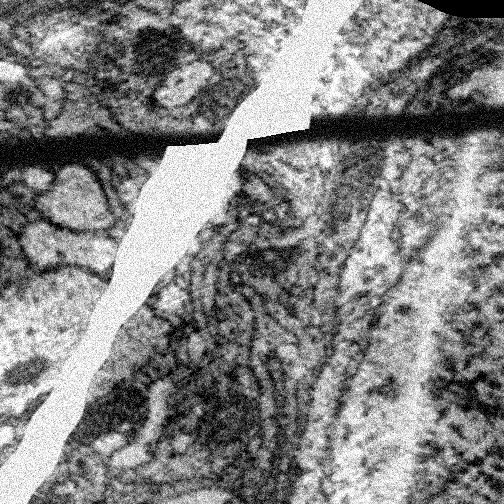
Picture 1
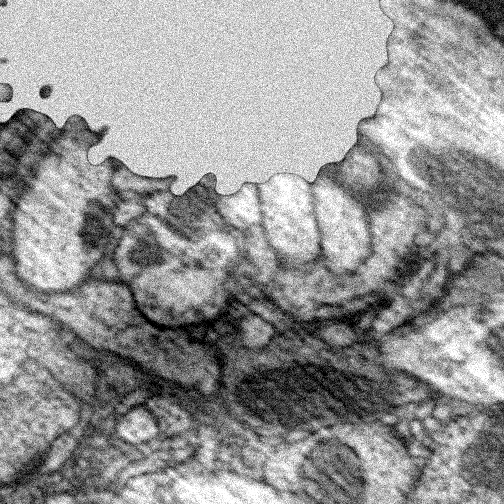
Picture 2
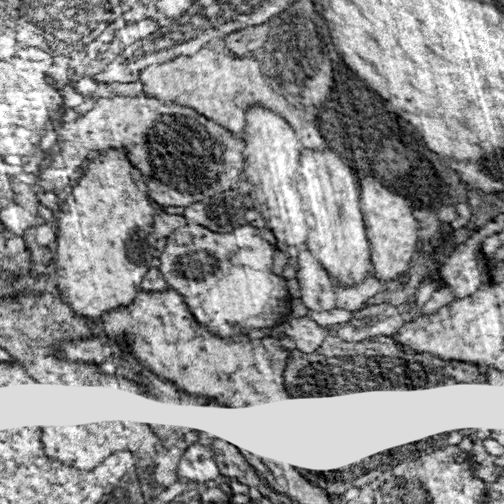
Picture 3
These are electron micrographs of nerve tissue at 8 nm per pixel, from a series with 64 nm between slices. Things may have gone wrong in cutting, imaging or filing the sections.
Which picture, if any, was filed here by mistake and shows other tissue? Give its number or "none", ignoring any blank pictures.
1

